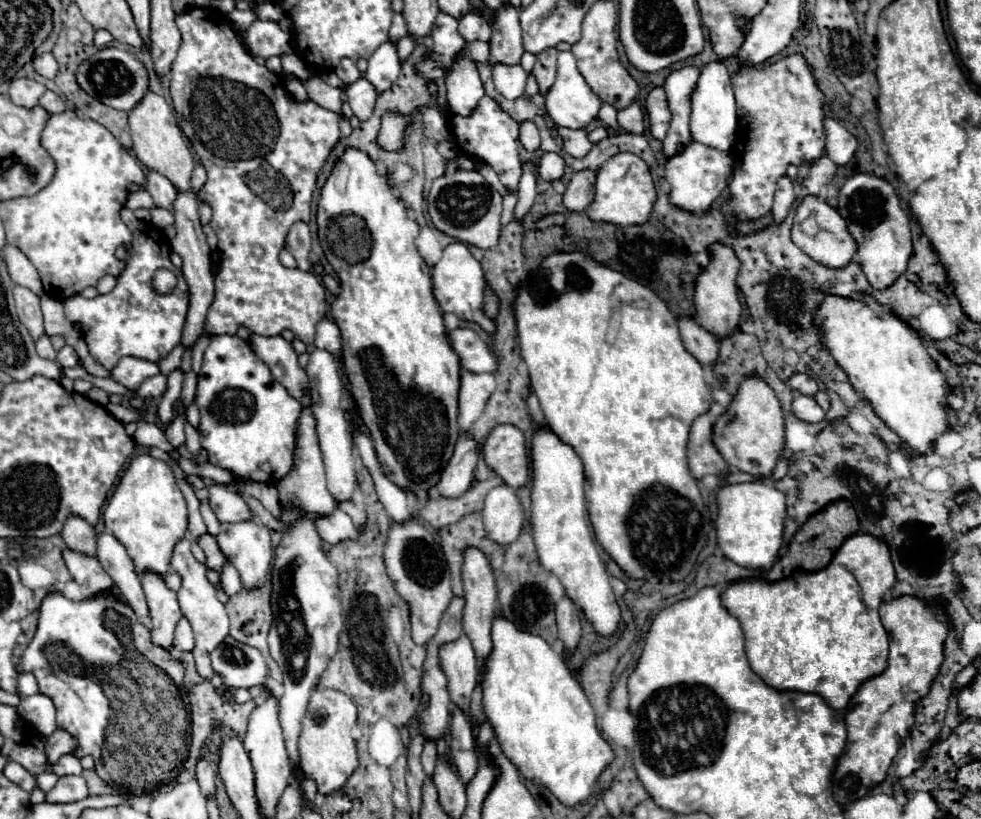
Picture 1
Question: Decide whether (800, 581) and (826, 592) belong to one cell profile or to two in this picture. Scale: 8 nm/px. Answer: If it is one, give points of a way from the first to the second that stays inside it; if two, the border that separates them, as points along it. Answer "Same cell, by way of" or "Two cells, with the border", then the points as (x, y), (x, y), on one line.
Same cell, by way of (813, 589)

